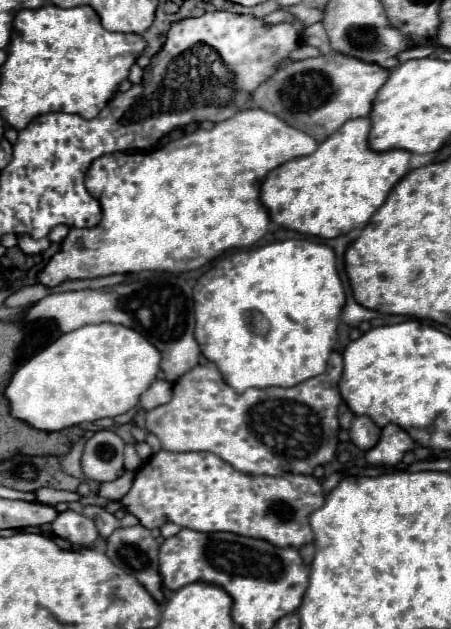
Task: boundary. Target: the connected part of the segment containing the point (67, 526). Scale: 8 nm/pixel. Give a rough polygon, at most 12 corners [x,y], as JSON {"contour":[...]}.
{"contour":[[74,510],[60,512],[52,532],[76,546],[92,546],[96,524]]}

